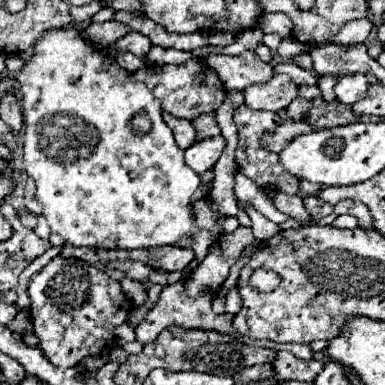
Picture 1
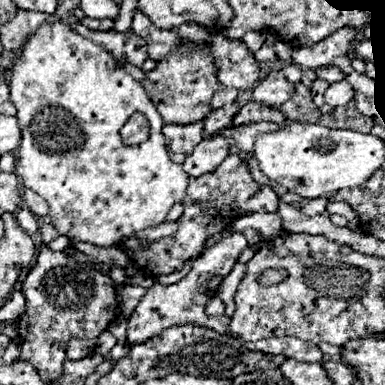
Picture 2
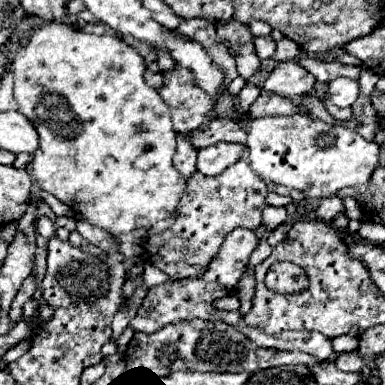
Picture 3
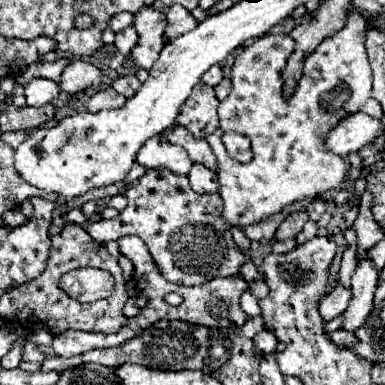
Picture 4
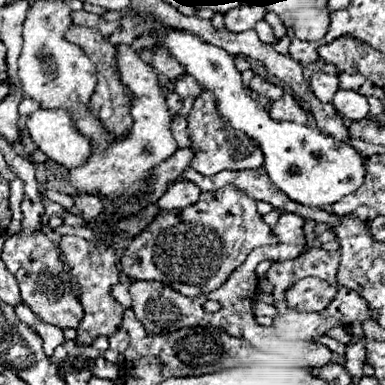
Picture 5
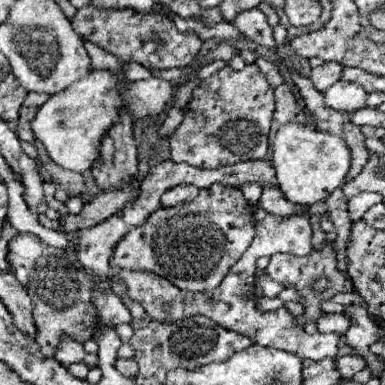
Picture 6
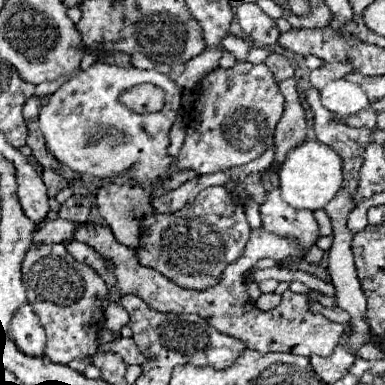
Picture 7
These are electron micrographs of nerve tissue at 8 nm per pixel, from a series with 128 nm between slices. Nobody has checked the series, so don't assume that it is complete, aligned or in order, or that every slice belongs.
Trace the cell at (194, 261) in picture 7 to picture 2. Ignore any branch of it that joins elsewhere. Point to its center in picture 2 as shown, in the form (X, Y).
(211, 202)

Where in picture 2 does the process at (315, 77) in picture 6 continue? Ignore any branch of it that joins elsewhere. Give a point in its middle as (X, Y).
(274, 90)

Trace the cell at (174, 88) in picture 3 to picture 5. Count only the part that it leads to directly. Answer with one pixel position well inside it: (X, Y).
(180, 131)

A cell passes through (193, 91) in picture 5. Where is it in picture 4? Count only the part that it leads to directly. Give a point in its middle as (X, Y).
(213, 77)

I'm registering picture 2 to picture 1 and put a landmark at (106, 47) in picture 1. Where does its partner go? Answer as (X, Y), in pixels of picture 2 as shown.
(99, 49)

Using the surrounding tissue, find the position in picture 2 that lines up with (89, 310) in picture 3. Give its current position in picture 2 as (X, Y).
(80, 312)

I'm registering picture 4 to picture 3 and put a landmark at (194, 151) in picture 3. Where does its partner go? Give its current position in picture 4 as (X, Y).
(190, 151)

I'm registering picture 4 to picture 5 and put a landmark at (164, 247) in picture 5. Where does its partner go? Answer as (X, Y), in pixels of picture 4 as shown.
(222, 242)

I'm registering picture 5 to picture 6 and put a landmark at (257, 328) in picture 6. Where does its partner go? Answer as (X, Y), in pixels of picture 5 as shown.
(256, 336)

